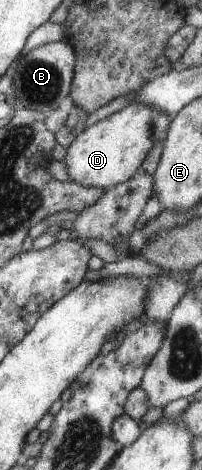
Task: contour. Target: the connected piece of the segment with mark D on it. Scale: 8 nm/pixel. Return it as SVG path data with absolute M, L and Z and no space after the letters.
M142 102L128 104L120 112L96 122L72 138L62 160L70 179L86 188L92 186L105 191L123 184L140 171L152 146L165 140L169 124L168 114L154 106Z

